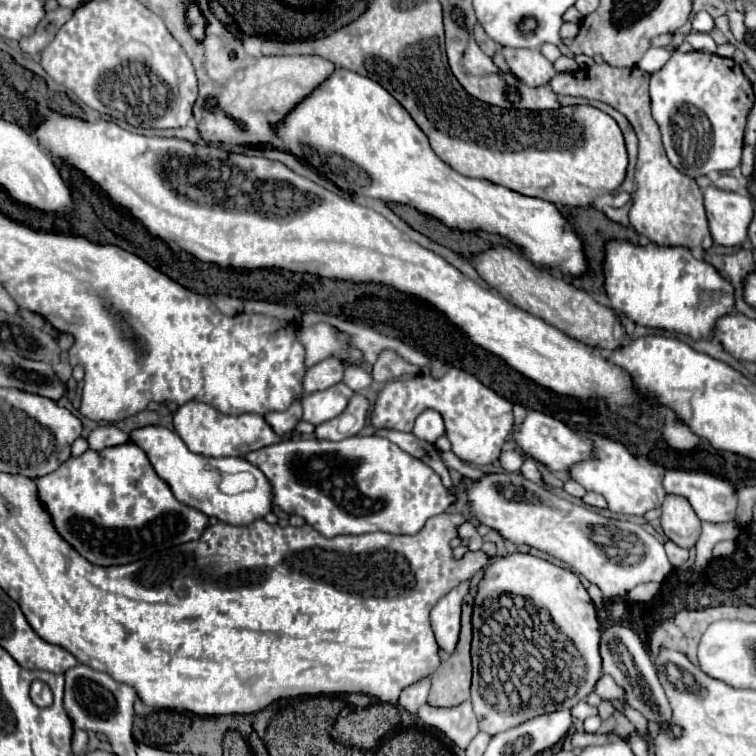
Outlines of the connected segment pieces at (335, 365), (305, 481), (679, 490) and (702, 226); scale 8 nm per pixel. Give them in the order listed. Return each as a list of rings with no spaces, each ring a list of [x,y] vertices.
[[[328,357],[306,371],[304,377],[304,393],[324,391],[342,381],[344,363],[338,357]]]
[[[354,435],[342,441],[316,441],[316,439],[282,439],[270,447],[262,447],[246,455],[250,463],[260,467],[274,487],[274,505],[286,513],[296,513],[306,519],[324,537],[336,535],[362,535],[372,531],[388,531],[414,535],[418,533],[428,517],[440,515],[454,503],[448,495],[440,477],[420,459],[414,459],[398,445],[376,435]]]
[[[666,471],[662,477],[662,487],[670,495],[680,495],[680,497],[688,499],[688,503],[692,505],[692,509],[696,511],[700,521],[730,523],[736,519],[736,507],[738,507],[736,489],[720,477],[714,477],[714,475],[702,473],[702,471]]]
[[[608,63],[592,65],[588,69],[578,69],[574,73],[558,73],[550,87],[558,95],[580,95],[586,99],[596,99],[618,109],[630,125],[634,127],[640,151],[636,165],[636,191],[630,207],[630,225],[636,233],[648,237],[652,243],[662,247],[688,247],[688,249],[710,249],[712,235],[708,229],[700,187],[694,179],[682,175],[676,167],[666,159],[660,129],[650,115],[650,97],[648,97],[648,81],[650,75],[640,71],[638,67],[612,67]]]

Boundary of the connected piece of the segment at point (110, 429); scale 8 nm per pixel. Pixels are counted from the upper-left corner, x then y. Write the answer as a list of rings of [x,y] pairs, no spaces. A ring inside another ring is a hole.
[[[108,423],[108,425],[100,425],[100,427],[96,427],[92,433],[90,433],[90,437],[88,437],[88,445],[92,447],[92,449],[106,449],[106,447],[116,447],[116,445],[122,445],[122,443],[126,443],[128,441],[128,435],[122,431],[122,429],[118,429],[116,425],[112,425],[112,423]]]

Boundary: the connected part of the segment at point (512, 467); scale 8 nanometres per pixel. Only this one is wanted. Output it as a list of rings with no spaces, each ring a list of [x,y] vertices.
[[[502,451],[500,453],[500,465],[504,471],[518,471],[522,467],[522,455],[518,451]]]

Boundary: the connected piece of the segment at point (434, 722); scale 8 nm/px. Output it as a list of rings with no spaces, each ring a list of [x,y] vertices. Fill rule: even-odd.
[[[464,701],[456,707],[430,707],[424,705],[418,711],[418,717],[424,725],[442,731],[448,739],[452,739],[460,749],[466,749],[468,743],[476,737],[478,719],[472,711],[472,703]]]

